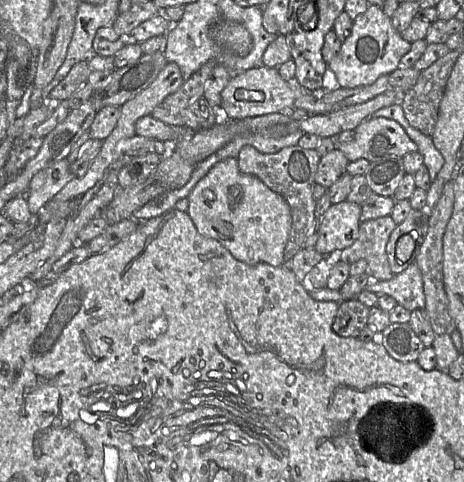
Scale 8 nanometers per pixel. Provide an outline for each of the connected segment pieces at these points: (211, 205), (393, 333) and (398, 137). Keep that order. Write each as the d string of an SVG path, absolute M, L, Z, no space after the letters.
M237 158L216 163L187 199L187 213L197 231L220 243L233 258L250 265L285 265L285 247L292 226L290 206L258 177L242 172Z
M391 323L378 335L378 341L392 358L401 362L417 361L425 348L409 323Z
M385 117L363 121L355 129L352 142L341 143L335 138L335 147L342 151L350 162L366 159L369 162L402 158L418 151L417 144L395 120Z

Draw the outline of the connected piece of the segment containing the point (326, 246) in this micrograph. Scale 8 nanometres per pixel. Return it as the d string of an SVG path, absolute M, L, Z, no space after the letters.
M347 200L333 204L323 216L315 250L324 256L328 256L338 254L351 246L358 237L361 210L361 205Z

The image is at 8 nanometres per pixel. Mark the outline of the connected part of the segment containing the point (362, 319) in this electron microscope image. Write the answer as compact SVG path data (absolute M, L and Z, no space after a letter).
M357 299L344 300L333 323L334 332L341 337L359 337L368 323L370 308Z

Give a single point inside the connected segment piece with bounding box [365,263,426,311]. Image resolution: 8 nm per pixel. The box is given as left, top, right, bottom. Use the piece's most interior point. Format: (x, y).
(406, 288)

